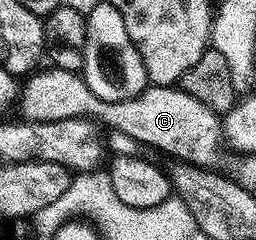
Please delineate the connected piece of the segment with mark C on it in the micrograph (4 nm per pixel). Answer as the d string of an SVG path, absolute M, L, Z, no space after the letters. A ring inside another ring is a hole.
M55 66L49 67L49 72L36 70L23 81L18 92L18 104L20 102L21 117L24 120L37 120L38 122L58 122L59 120L91 120L105 129L121 131L134 138L141 146L149 144L160 152L172 156L176 160L184 160L187 164L197 164L200 168L212 168L215 160L220 156L220 144L222 148L222 120L217 113L211 112L198 98L190 98L184 89L179 86L149 86L142 94L134 98L126 98L118 102L106 102L90 90L90 86L84 81L80 72L62 70Z

